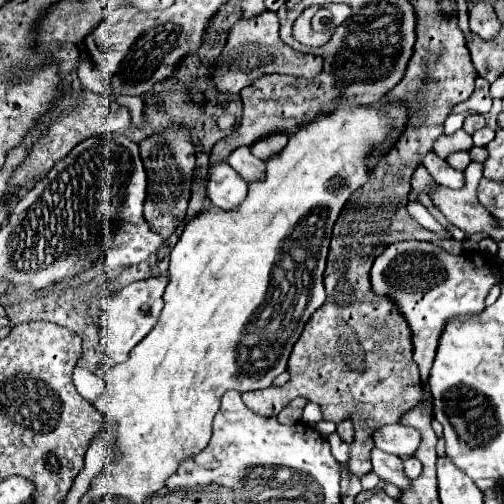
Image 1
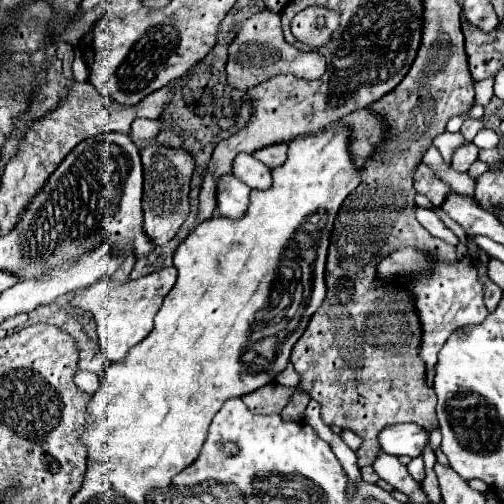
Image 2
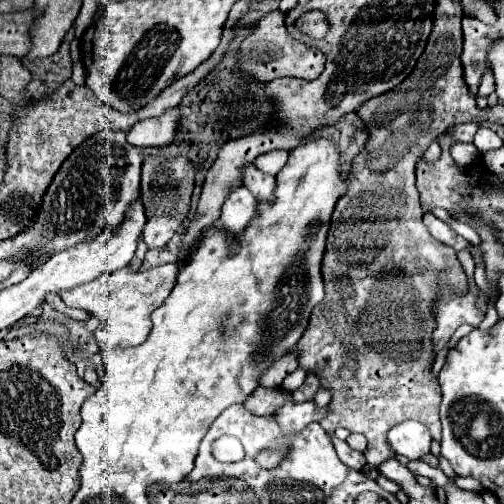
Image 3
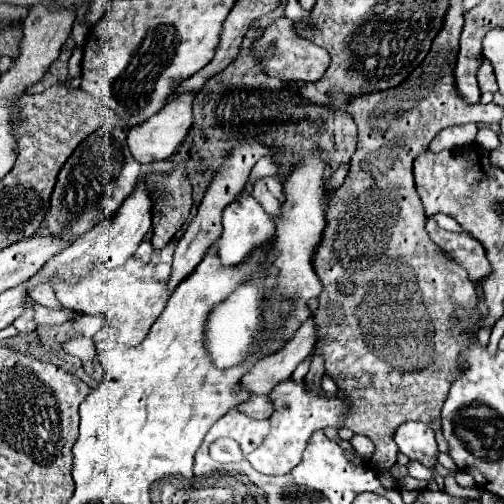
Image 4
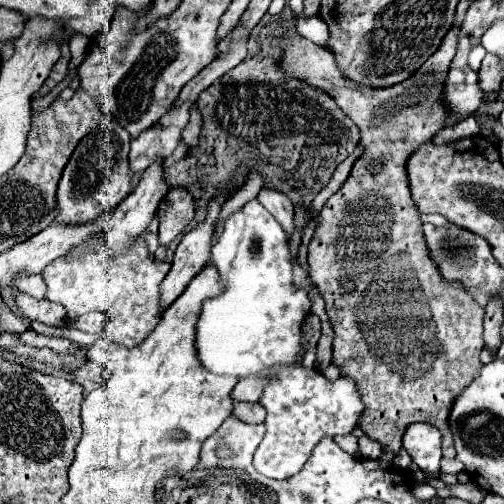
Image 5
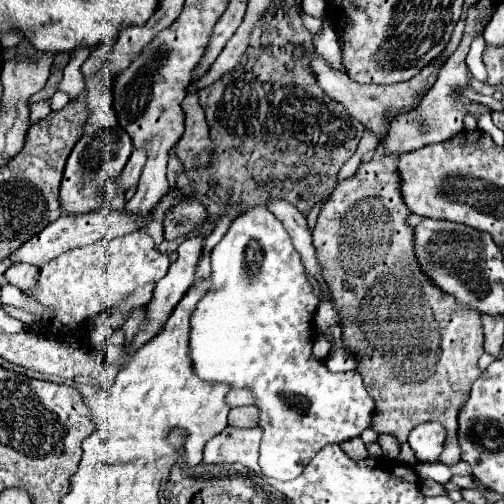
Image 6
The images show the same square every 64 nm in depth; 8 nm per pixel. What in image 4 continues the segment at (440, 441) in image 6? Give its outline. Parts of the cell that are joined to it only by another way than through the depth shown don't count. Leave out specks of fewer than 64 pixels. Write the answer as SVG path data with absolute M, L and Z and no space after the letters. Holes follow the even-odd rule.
M406 422L396 430L396 444L402 454L410 460L416 460L430 468L441 491L444 491L444 479L436 472L438 446L432 428L424 422Z

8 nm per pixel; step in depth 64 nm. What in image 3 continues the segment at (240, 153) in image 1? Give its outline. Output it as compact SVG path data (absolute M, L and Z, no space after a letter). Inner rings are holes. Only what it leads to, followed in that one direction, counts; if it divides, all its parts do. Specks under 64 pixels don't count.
M248 164L244 168L244 186L254 194L254 198L272 202L274 200L274 188L276 188L274 184L276 184L276 178L260 172L254 164Z

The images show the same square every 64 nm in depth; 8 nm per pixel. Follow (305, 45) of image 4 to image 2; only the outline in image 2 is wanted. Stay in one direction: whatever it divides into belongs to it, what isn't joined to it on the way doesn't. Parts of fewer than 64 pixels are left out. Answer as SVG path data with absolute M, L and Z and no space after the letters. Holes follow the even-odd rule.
M264 10L248 18L236 36L236 40L228 48L228 64L226 76L228 84L238 90L248 90L264 80L274 76L291 74L304 80L315 80L324 74L324 56L318 52L302 52L284 40L280 16L276 12Z

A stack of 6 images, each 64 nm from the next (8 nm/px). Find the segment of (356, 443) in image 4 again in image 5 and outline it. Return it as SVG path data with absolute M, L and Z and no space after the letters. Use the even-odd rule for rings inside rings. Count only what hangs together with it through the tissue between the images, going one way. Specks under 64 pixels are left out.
M362 436L362 438L360 438L360 454L362 454L364 458L376 460L376 458L380 458L380 454L382 454L382 446L376 444L376 440L372 440L372 438L368 438L368 436Z

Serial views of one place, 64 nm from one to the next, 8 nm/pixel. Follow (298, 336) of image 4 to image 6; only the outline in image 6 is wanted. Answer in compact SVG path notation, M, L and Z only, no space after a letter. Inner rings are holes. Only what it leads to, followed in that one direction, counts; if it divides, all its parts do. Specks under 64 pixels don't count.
M238 388L238 390L230 390L230 392L228 392L226 403L231 409L239 406L253 405L254 397L250 390L246 390L246 388Z

